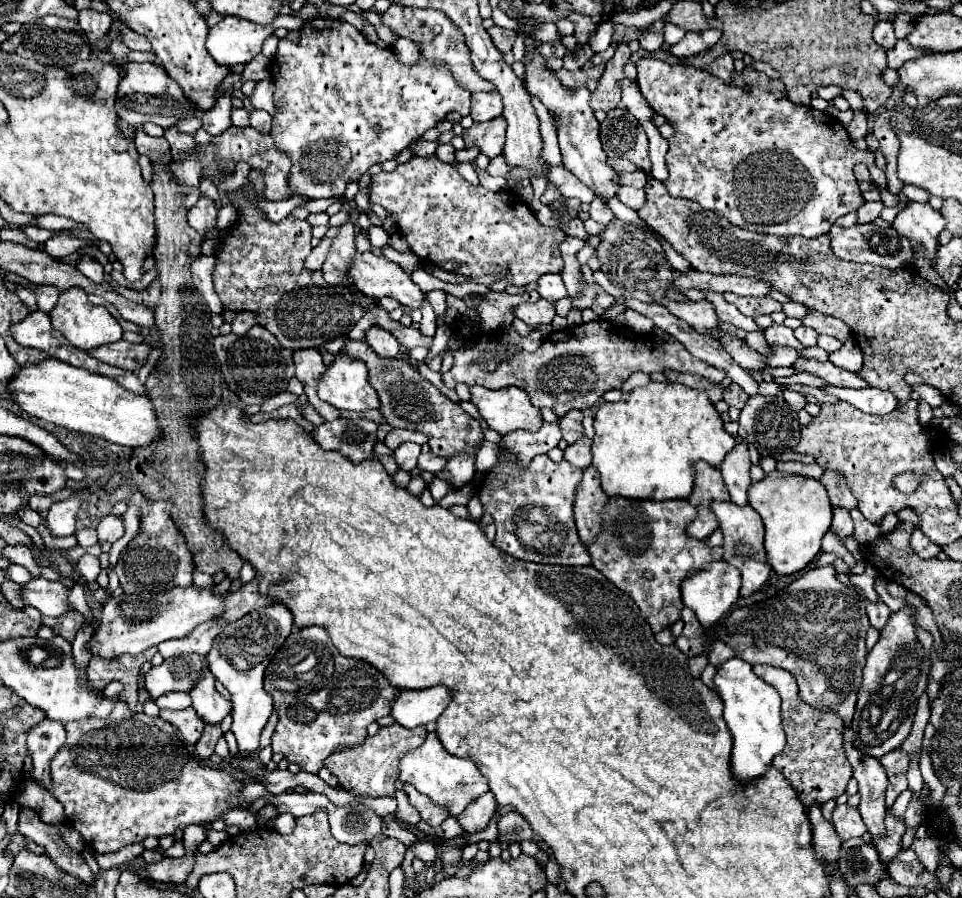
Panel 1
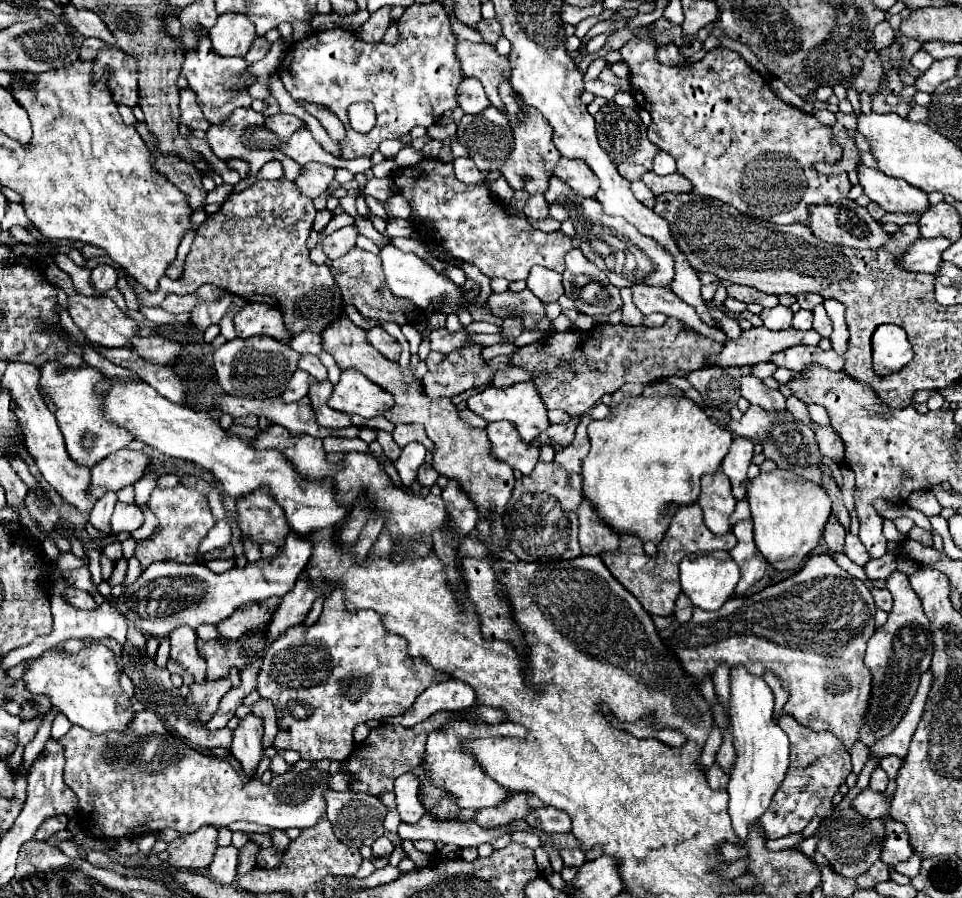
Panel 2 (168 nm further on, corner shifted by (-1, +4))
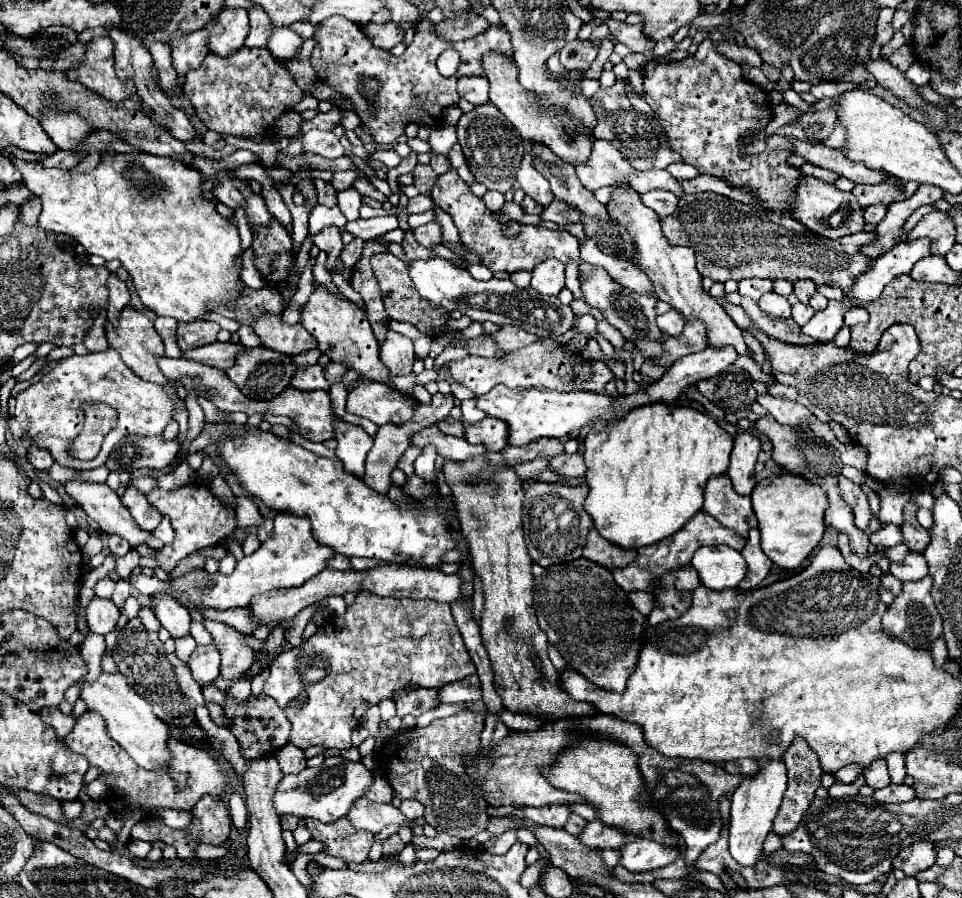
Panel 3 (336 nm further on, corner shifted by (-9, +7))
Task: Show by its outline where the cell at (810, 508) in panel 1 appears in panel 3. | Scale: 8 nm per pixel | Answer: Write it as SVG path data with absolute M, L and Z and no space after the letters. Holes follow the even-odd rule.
M777 472L753 488L751 500L759 520L763 552L781 568L797 568L825 534L825 506L829 502L821 486L791 472Z

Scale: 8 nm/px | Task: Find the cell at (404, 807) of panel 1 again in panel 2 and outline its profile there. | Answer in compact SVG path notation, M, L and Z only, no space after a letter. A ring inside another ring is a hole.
M405 773L395 779L395 795L397 795L397 811L401 815L401 821L405 823L417 823L421 815L425 813L423 805L417 799L419 789L419 777L413 773Z

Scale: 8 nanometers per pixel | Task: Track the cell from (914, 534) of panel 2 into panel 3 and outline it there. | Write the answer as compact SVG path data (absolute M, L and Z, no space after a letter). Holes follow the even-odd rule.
M909 500L903 509L905 524L901 526L901 534L903 534L903 540L907 542L909 550L923 552L925 546L929 546L929 530L923 528L917 522L917 516L915 514L917 514L917 506L915 506L915 502Z

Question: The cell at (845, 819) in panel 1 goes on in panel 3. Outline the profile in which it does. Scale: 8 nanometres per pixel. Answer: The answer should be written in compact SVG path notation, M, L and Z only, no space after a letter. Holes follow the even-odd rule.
M889 784L887 788L875 790L873 800L879 804L901 804L915 798L915 790L905 784Z

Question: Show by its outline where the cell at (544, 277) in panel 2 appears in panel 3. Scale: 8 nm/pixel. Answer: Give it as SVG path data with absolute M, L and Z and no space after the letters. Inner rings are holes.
M545 260L533 270L531 286L549 296L557 296L565 288L565 264L557 260Z

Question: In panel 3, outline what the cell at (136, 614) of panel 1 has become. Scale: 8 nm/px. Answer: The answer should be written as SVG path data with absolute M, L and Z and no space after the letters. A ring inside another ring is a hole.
M277 514L275 516L275 534L265 540L259 550L255 550L251 556L243 556L243 560L237 562L233 574L225 576L221 572L209 574L207 570L193 570L189 576L195 576L195 590L193 598L189 598L189 604L193 610L213 608L213 610L229 610L229 608L241 608L247 606L249 600L255 594L269 592L269 590L281 590L291 586L301 586L315 574L319 574L327 566L327 561L333 558L335 551L329 546L321 546L311 536L311 524L307 518L297 518L293 514Z

